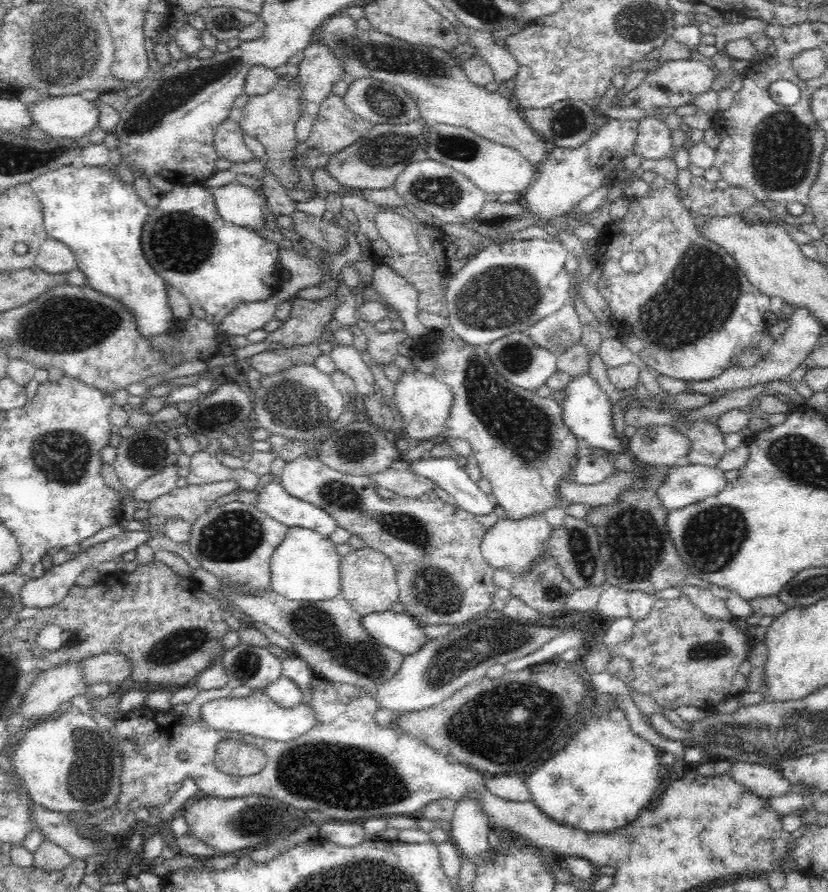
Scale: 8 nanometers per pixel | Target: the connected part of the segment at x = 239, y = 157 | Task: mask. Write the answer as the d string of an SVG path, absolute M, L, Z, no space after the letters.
M235 116L224 118L216 127L214 134L214 147L221 158L232 162L246 162L254 158L254 153L246 147L244 138L246 134L237 123Z

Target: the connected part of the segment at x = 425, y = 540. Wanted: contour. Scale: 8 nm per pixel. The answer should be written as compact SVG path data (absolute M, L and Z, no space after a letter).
M310 452L286 461L280 477L280 485L286 493L319 506L334 518L340 528L346 528L350 534L360 534L365 546L379 550L392 561L396 571L398 600L404 612L410 614L418 624L456 626L491 610L492 594L496 592L492 581L495 568L483 557L480 542L484 538L484 532L498 518L507 516L494 498L494 508L488 514L472 514L455 502L443 502L435 492L427 492L419 497L397 495L392 499L382 498L376 493L372 478L341 474L325 466Z

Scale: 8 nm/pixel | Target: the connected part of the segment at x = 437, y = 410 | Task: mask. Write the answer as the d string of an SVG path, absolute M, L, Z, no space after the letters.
M414 367L414 372L402 370L401 378L394 383L394 403L404 422L403 436L411 443L418 443L432 436L444 435L445 423L453 404L453 393L446 384Z

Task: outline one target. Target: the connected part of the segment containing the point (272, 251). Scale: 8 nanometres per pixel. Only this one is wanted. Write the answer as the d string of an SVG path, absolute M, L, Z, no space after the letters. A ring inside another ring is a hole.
M202 182L198 184L176 184L173 189L169 192L159 194L158 204L151 208L142 226L141 234L141 245L146 260L150 263L150 266L158 273L170 286L173 286L176 290L179 290L186 298L189 303L193 306L199 306L202 310L206 311L205 319L208 322L220 324L228 314L230 314L236 306L240 303L256 302L260 300L266 300L270 298L280 287L282 283L281 279L281 267L278 257L278 246L277 242L272 242L265 237L257 235L252 229L246 229L244 227L236 226L232 223L227 223L223 220L222 216L218 212L215 198L211 188L206 187Z

